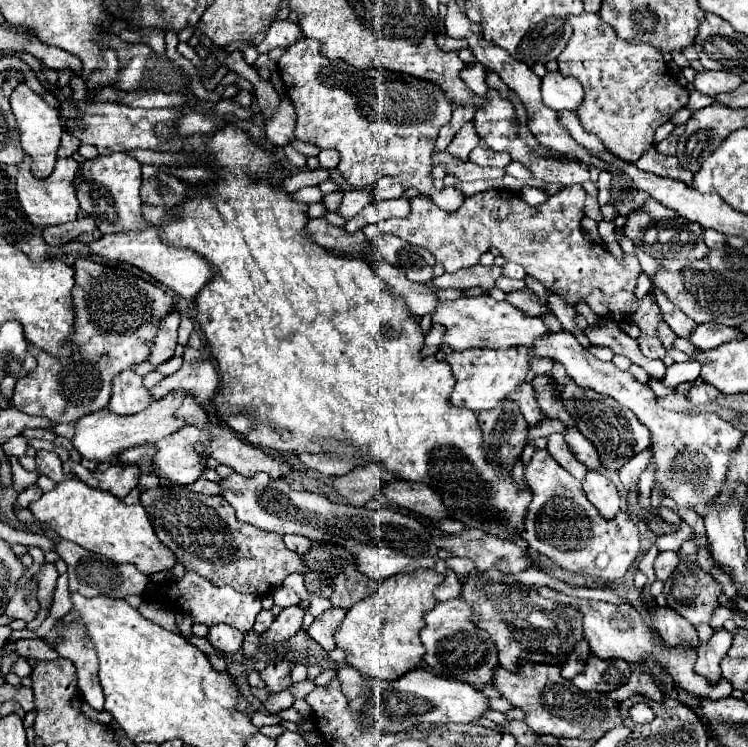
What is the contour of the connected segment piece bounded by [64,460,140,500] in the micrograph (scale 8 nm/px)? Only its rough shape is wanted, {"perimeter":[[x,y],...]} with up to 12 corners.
{"perimeter":[[64,462],[64,472],[92,488],[124,498],[140,476],[138,466],[110,464],[90,472],[80,462]]}

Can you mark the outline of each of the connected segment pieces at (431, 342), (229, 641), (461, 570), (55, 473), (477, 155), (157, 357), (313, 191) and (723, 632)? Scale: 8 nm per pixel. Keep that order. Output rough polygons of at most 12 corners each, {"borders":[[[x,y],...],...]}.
{"borders":[[[432,326],[424,338],[424,356],[432,356],[442,344],[444,328]],[[210,626],[208,640],[224,652],[236,652],[244,634],[234,626]],[[450,556],[446,568],[454,570],[460,580],[476,566],[470,558]],[[38,450],[38,474],[54,482],[70,478],[56,452]],[[486,146],[470,152],[470,162],[478,166],[504,168],[512,158],[492,152]],[[180,314],[164,318],[156,336],[156,350],[148,362],[162,364],[174,356]],[[318,186],[302,188],[292,194],[296,202],[320,202],[322,192]],[[726,628],[698,648],[696,672],[720,678],[720,660],[732,644]]]}

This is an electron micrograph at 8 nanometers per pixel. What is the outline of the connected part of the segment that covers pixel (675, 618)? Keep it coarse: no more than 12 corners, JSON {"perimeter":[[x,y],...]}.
{"perimeter":[[672,608],[646,610],[666,644],[700,646],[694,626]]}

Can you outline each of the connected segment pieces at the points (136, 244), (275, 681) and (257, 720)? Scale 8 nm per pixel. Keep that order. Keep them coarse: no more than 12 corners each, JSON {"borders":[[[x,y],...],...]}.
{"borders":[[[140,232],[104,234],[94,254],[130,262],[192,300],[212,280],[208,260]],[[290,662],[266,666],[260,672],[268,692],[292,686]],[[255,712],[254,726],[281,724],[282,719],[271,714]]]}

